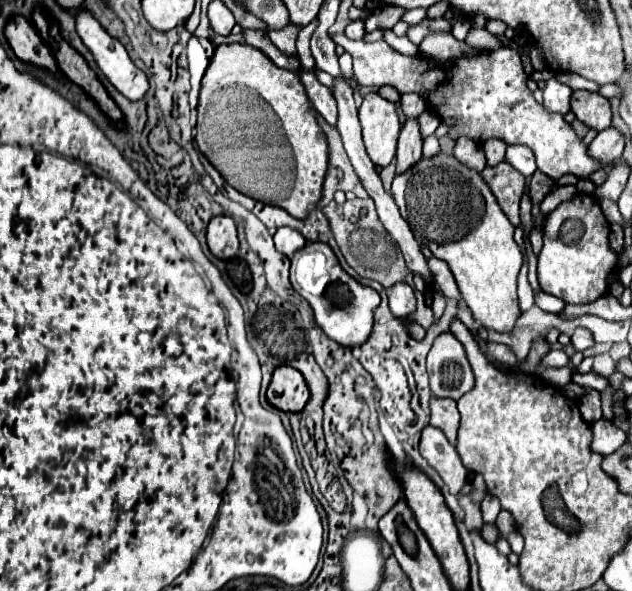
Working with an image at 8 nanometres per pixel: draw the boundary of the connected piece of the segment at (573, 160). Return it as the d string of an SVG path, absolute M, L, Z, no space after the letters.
M333 34L333 40L345 48L345 52L349 52L353 56L353 72L355 72L355 80L361 86L393 86L397 88L401 94L403 92L415 92L419 94L427 106L439 116L441 124L445 124L449 128L447 136L457 140L461 136L467 136L479 144L483 144L489 138L499 138L507 144L525 144L535 152L537 158L537 168L551 176L551 178L561 178L563 174L575 174L577 178L587 178L589 174L597 172L599 168L603 170L611 170L615 164L603 164L595 158L589 156L589 146L583 142L583 138L579 138L573 130L573 126L569 122L563 120L561 114L551 114L543 108L543 104L539 104L533 98L533 92L527 88L527 74L521 66L521 58L519 52L505 46L501 48L501 54L475 54L467 66L467 62L437 62L431 60L423 54L415 54L415 56L407 56L401 54L397 50L393 50L385 40L379 42L363 42L363 40L349 40L345 34Z

